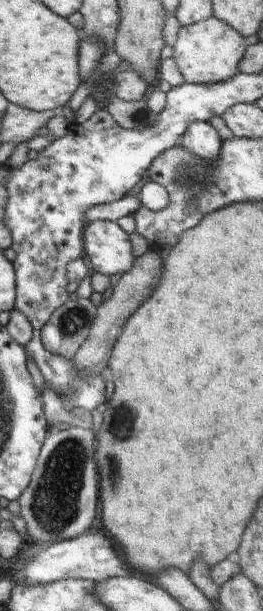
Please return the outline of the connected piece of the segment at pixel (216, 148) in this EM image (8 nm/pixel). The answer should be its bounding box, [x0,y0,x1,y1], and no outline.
[180,121,222,162]

